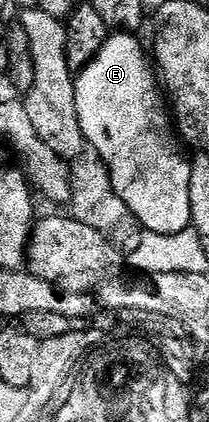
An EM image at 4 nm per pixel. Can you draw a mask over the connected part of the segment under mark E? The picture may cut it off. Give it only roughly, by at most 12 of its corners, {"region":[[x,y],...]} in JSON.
{"region":[[109,35],[79,125],[149,233],[192,221],[192,167],[151,59]]}

